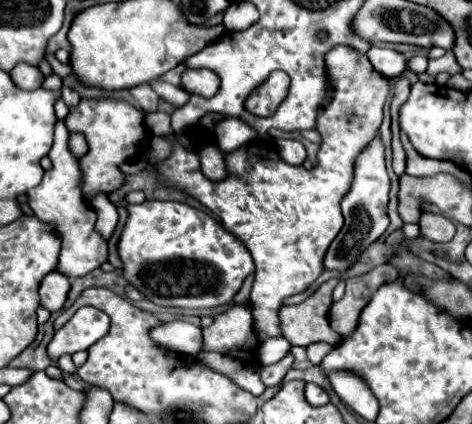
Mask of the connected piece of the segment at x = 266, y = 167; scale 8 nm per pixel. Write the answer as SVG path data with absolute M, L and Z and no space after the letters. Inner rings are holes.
M344 45L331 49L325 55L325 63L329 90L326 103L317 115L316 129L322 135L322 145L318 151L318 165L314 169L308 171L304 167L292 167L276 155L270 141L256 141L246 147L240 147L238 151L226 153L226 165L230 175L228 179L214 183L200 173L198 151L184 149L174 135L170 135L170 141L174 145L172 155L156 165L162 181L184 189L188 195L192 195L202 205L206 205L222 221L222 225L250 249L256 263L256 279L252 285L250 309L254 315L254 331L260 341L282 335L280 319L278 319L282 301L290 295L298 295L306 291L324 271L324 255L344 223L340 211L340 197L344 197L344 193L348 191L348 181L352 181L352 157L356 157L356 153L364 147L364 143L372 141L372 133L378 131L382 123L382 109L390 93L390 79L378 73L368 61L368 57L356 53L354 49L348 49Z

